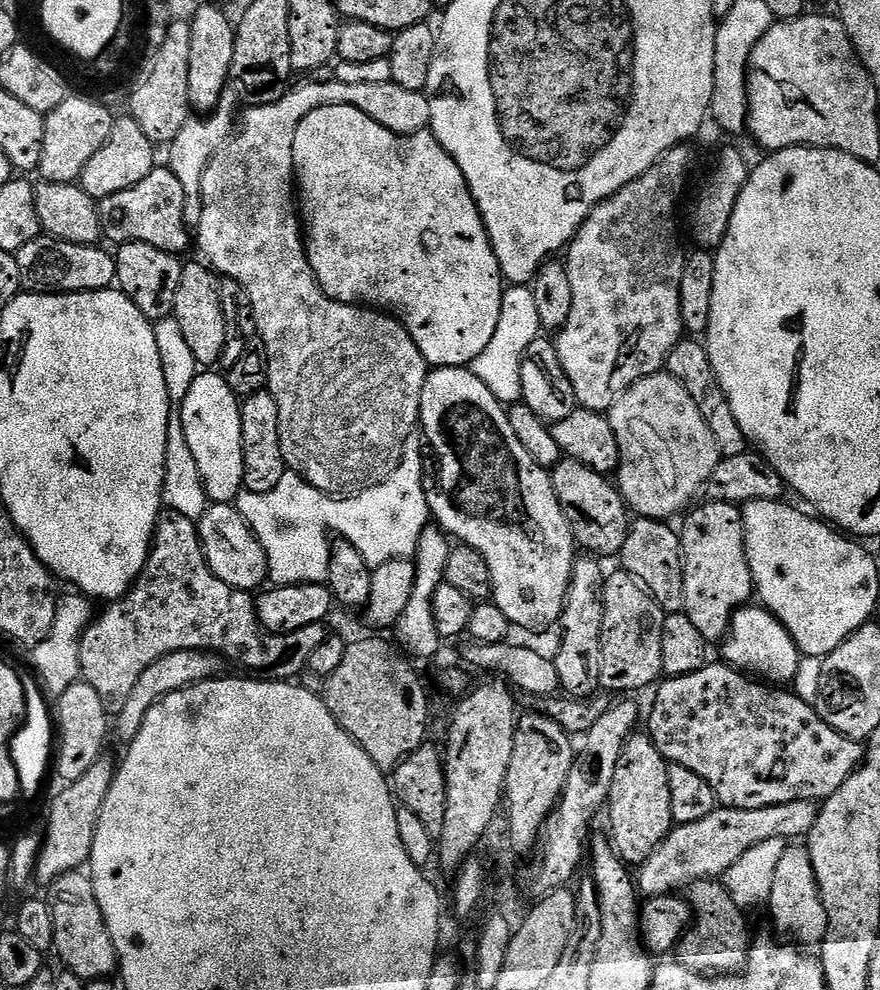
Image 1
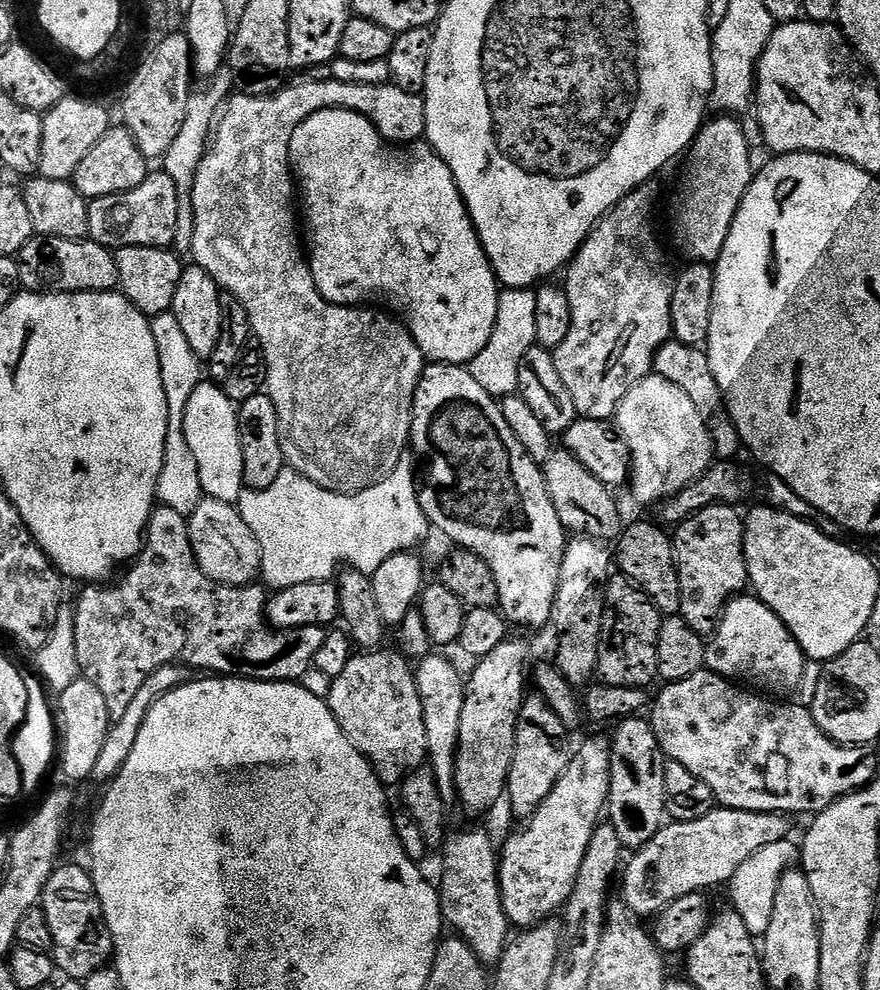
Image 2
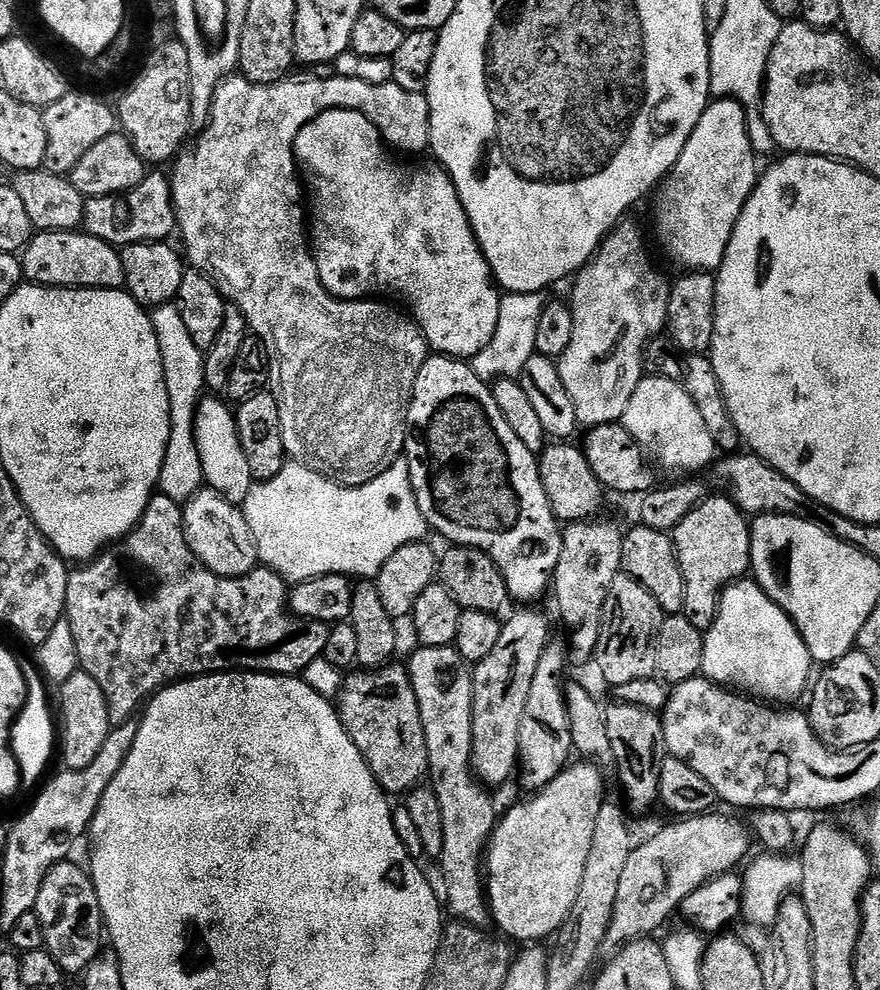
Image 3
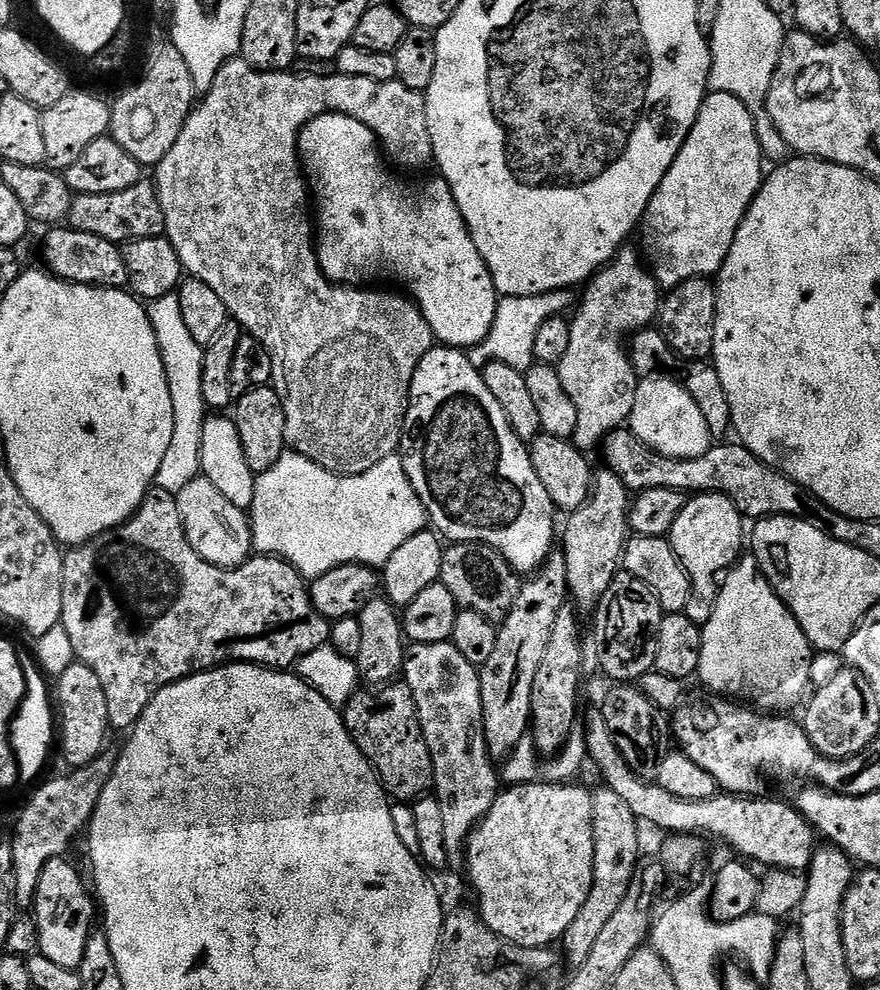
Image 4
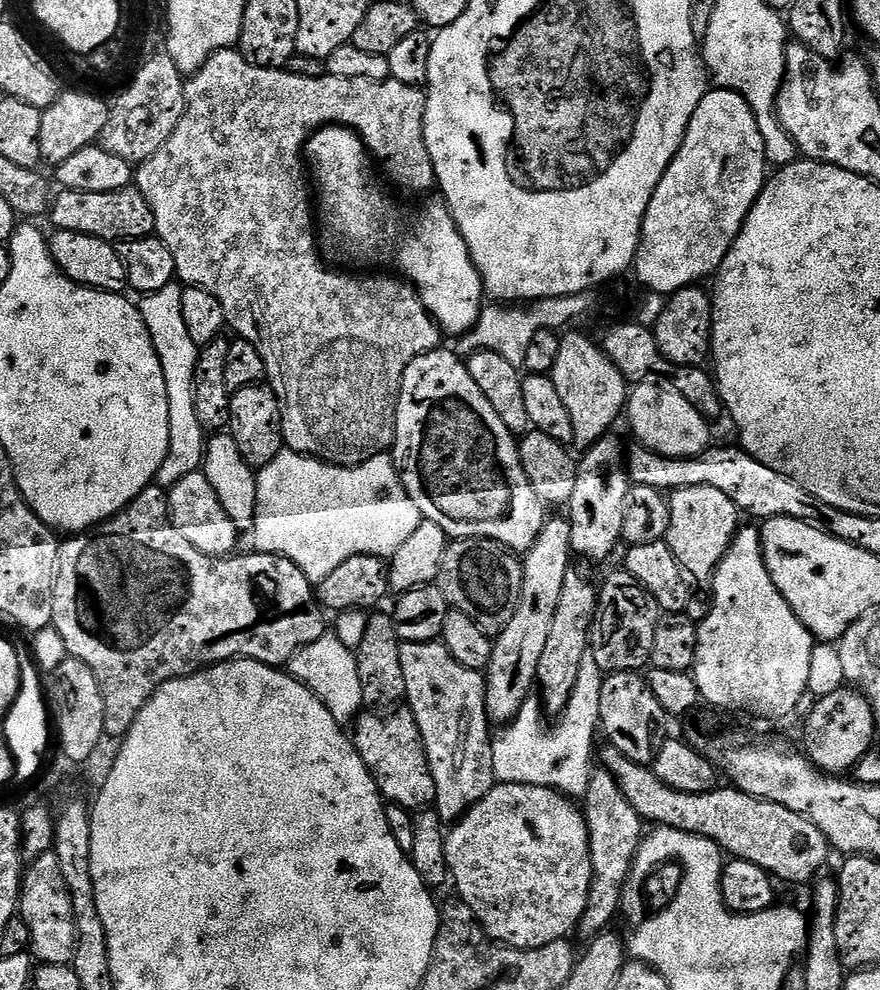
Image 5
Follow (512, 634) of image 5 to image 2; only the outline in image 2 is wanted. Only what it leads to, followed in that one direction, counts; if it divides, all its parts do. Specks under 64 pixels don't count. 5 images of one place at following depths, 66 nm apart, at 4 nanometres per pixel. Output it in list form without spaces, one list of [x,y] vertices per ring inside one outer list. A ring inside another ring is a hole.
[[[509,638],[502,642],[502,646],[498,646],[498,650],[490,650],[490,654],[483,657],[479,661],[480,664],[472,672],[472,677],[469,675],[466,680],[466,687],[464,689],[464,701],[462,702],[462,727],[458,732],[458,754],[456,755],[456,795],[459,803],[464,803],[466,807],[472,812],[488,812],[495,806],[499,800],[505,799],[508,791],[508,775],[510,774],[510,762],[514,758],[514,738],[516,737],[516,727],[518,726],[518,714],[524,705],[524,697],[526,689],[524,689],[524,679],[529,679],[530,664],[528,668],[528,648],[520,640]]]

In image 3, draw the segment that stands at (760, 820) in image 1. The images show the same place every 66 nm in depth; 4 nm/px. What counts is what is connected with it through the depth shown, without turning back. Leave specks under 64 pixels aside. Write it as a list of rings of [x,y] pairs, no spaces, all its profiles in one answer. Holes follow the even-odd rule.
[[[716,815],[673,819],[673,824],[658,829],[645,844],[633,847],[618,882],[618,902],[614,902],[612,921],[604,939],[605,953],[615,954],[629,940],[656,934],[652,932],[658,931],[675,912],[677,915],[684,899],[694,894],[698,886],[717,880],[723,872],[739,869],[745,863],[744,855],[753,840],[749,825],[732,816]]]

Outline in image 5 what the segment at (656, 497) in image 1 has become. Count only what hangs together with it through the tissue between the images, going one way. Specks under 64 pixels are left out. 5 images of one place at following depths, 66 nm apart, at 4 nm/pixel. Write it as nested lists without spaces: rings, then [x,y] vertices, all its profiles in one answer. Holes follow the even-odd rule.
[[[645,382],[637,384],[628,393],[626,405],[626,420],[632,427],[639,443],[652,452],[663,456],[697,456],[699,452],[709,447],[709,421],[677,388],[664,382]]]

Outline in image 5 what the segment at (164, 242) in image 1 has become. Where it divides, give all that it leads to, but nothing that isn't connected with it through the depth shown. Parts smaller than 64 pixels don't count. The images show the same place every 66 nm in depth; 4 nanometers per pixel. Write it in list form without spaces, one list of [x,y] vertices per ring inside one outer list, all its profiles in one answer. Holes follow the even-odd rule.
[[[134,186],[109,190],[107,194],[86,194],[78,190],[60,190],[57,193],[50,204],[53,229],[74,230],[113,242],[137,240],[155,233],[154,210],[150,210],[146,198],[142,198]]]

